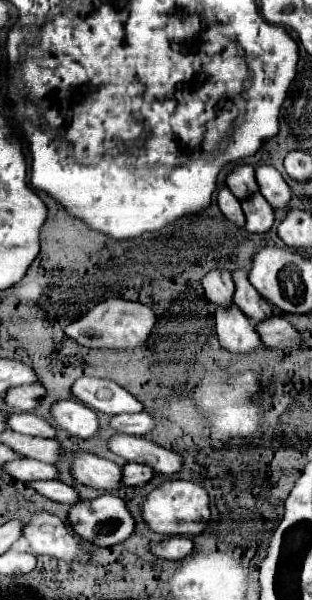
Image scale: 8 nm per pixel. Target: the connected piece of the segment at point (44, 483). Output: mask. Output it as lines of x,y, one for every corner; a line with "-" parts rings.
41,480
41,482
25,482
25,484
29,488
33,488
37,494
41,494
41,496
53,500
53,502
75,504
75,502
81,500
71,486
67,486
67,484
59,482
59,480

